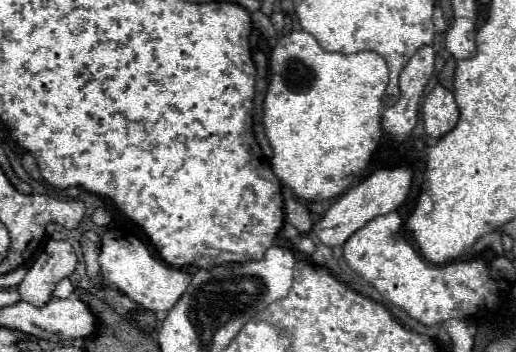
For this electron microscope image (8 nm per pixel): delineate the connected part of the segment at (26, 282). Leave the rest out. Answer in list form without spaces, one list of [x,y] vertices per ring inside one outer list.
[[[49,241],[45,251],[35,259],[33,267],[27,271],[17,291],[21,301],[35,307],[43,307],[53,299],[55,285],[73,273],[77,265],[77,255],[67,241]]]

